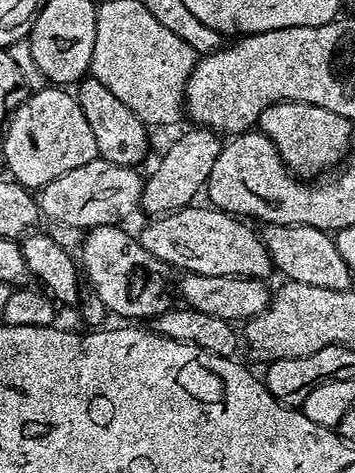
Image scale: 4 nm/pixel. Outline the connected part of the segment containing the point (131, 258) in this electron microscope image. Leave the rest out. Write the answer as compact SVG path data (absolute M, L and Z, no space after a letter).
M115 224L87 229L85 236L88 237L80 244L80 256L78 252L78 260L82 265L82 276L87 287L88 284L92 287L91 295L100 299L112 316L125 316L128 319L125 321L128 322L148 322L152 317L162 314L170 307L170 300L168 300L168 272L170 273L170 268L169 265L152 257L133 233L131 236L130 233L123 232L122 229L123 227Z

